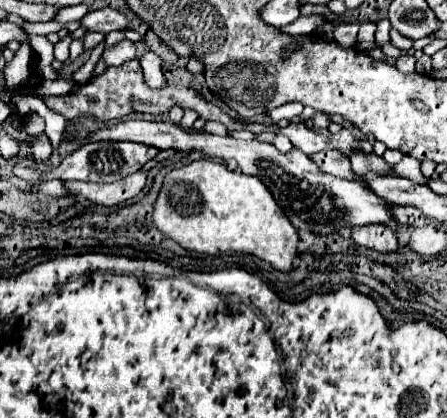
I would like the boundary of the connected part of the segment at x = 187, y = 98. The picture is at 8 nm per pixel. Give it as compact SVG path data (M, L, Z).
M131 60L123 66L109 66L105 70L105 74L91 78L91 82L87 82L85 86L81 86L81 90L69 92L65 96L39 96L53 112L61 114L67 122L71 120L79 120L81 116L93 116L97 122L109 122L109 120L119 120L131 112L147 112L147 114L163 114L169 112L173 106L181 106L181 108L189 108L195 110L201 118L205 120L219 120L223 122L229 130L251 130L253 134L259 132L279 132L279 128L275 124L245 124L239 120L233 120L231 116L227 116L219 106L215 106L213 102L207 102L195 88L191 86L161 86L161 88L149 88L141 76L141 66L139 60Z

